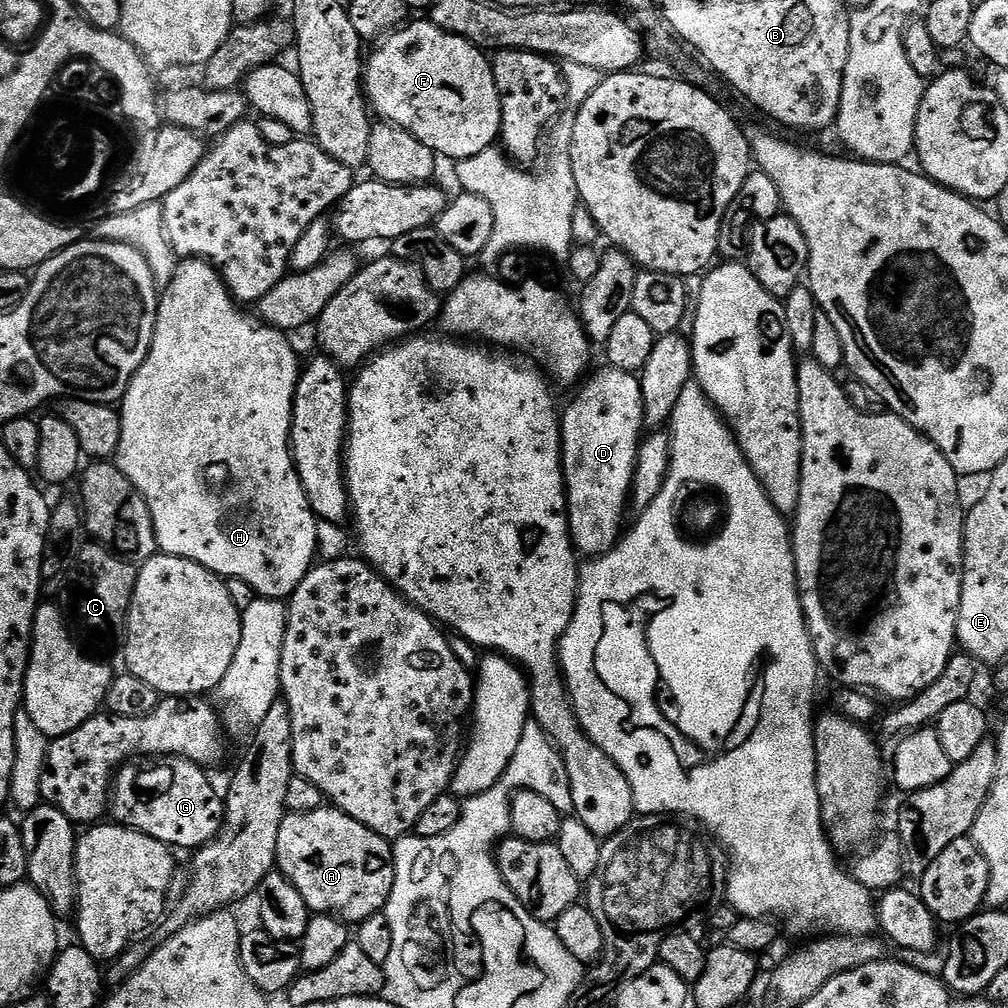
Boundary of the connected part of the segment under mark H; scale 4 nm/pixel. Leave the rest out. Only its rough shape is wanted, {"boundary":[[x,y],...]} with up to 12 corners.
{"boundary":[[184,258],[119,401],[157,549],[287,601],[287,335]]}

